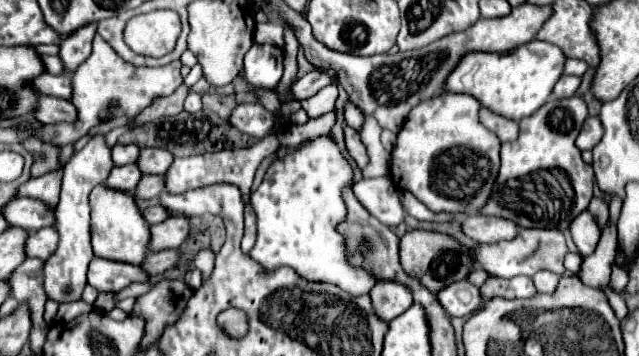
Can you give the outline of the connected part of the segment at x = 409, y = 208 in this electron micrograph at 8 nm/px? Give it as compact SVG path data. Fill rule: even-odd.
M398 190L398 196L400 196L400 202L406 210L406 214L418 218L418 220L428 220L428 222L450 222L456 218L456 214L432 214L420 200L412 198L410 192L406 190Z

